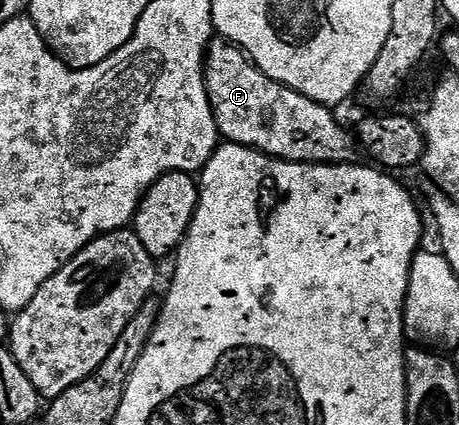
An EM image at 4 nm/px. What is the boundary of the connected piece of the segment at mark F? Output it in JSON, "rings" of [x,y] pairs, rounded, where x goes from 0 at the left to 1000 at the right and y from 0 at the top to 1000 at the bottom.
{"rings":[[[466,89],[447,125],[447,200],[460,240],[464,275],[484,332],[575,358],[599,376],[632,376],[645,386],[776,386],[789,374],[778,322],[734,285],[723,252],[697,245],[573,174],[558,151],[516,111],[488,89]]]}

